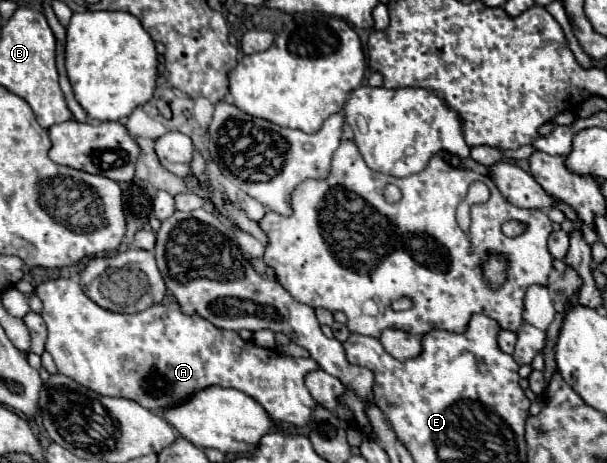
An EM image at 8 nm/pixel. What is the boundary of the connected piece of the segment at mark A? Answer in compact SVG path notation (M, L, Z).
M75 279L45 281L37 287L37 295L43 301L41 313L49 331L45 349L53 355L59 373L71 377L79 385L99 395L125 397L137 401L145 409L161 411L167 405L181 403L181 399L187 399L191 393L203 387L221 385L221 387L239 389L255 397L255 401L259 401L259 405L267 409L267 415L273 421L291 423L295 427L305 425L311 417L311 411L315 409L315 401L303 383L303 377L319 367L311 357L293 359L293 357L279 355L275 349L257 347L253 341L243 341L235 331L217 329L215 325L211 325L201 317L191 317L181 313L175 301L151 305L149 309L135 315L121 315L121 313L105 311L99 305L95 305L89 297L83 295Z

